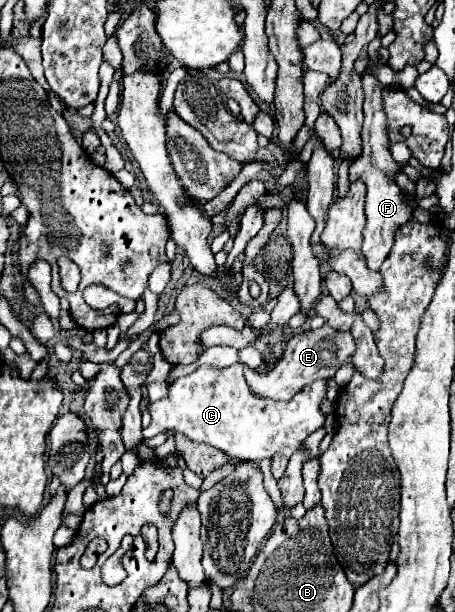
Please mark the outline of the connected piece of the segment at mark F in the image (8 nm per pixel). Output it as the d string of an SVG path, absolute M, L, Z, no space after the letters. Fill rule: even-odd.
M376 36L366 52L368 52L368 68L362 74L362 88L364 88L364 126L362 126L362 156L356 164L350 166L350 180L362 180L366 184L366 228L364 228L364 244L362 244L362 254L368 262L368 268L378 270L380 264L386 260L392 244L394 244L394 232L404 226L406 222L412 220L412 212L416 208L420 199L436 192L436 185L431 180L422 177L416 184L416 194L414 200L408 200L408 194L396 184L396 174L400 172L400 166L394 162L390 154L390 140L388 140L388 116L384 112L384 102L382 102L382 90L384 84L378 82L374 76L374 68L382 64L380 60L380 36Z

